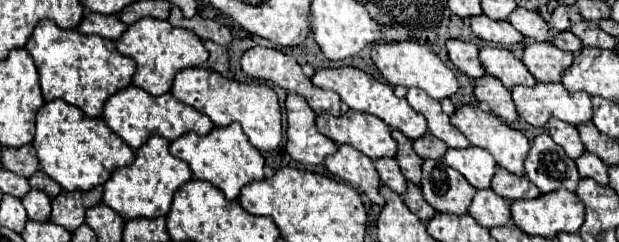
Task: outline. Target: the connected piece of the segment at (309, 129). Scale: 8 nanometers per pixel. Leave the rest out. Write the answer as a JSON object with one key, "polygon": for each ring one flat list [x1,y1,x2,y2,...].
{"polygon":[[287,94,287,154,301,164,321,164,325,156,335,154,339,144,331,142,315,128,315,114,309,104,297,96]]}

